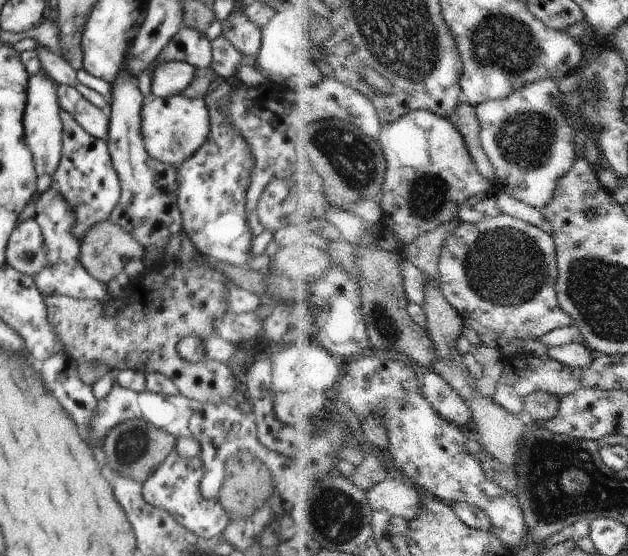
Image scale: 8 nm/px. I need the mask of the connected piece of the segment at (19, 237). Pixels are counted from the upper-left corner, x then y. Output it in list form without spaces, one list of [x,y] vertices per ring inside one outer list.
[[[34,217],[18,222],[12,231],[6,249],[6,262],[18,272],[31,277],[44,270],[44,236]]]

